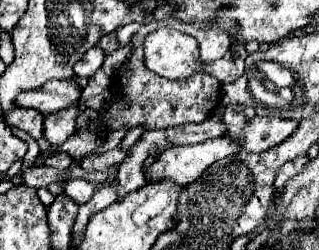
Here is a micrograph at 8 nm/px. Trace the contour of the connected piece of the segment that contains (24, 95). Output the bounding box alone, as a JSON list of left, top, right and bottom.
[17,80,79,114]

